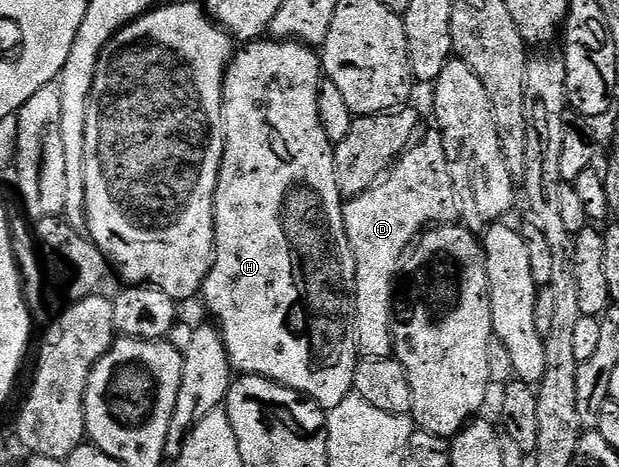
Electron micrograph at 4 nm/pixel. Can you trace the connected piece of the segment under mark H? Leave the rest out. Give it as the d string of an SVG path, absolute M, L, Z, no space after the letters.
M262 37L256 41L249 41L244 44L245 47L236 52L229 61L229 68L225 71L225 152L221 158L221 172L217 178L217 192L215 193L215 205L213 206L213 216L215 217L215 246L213 248L213 265L209 269L209 276L205 278L205 284L202 285L199 295L205 298L205 307L214 315L216 326L221 332L221 340L225 343L225 348L229 354L229 365L234 372L241 375L258 375L264 379L270 379L276 383L281 383L285 387L290 387L300 391L302 395L313 399L320 407L330 408L339 405L353 391L353 382L355 381L355 369L359 362L359 352L357 350L357 329L353 322L353 297L352 290L356 284L355 277L355 259L349 248L347 233L343 225L343 196L339 185L335 181L335 157L333 152L335 144L329 140L327 133L323 133L323 121L319 121L319 93L323 82L323 72L321 70L320 54L310 44L299 43L296 39L274 39L272 37Z

